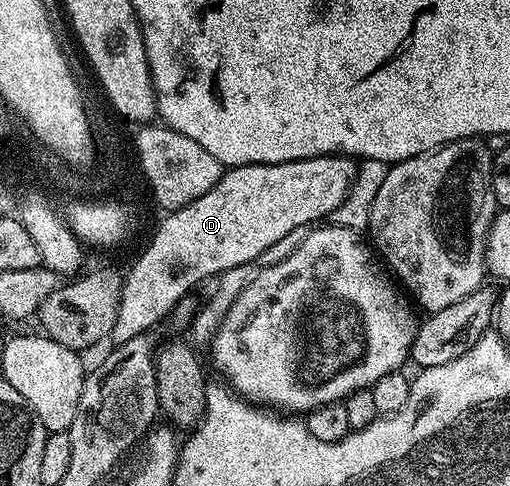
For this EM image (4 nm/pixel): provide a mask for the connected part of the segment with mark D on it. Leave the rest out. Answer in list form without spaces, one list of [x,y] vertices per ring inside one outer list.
[[[327,154],[269,166],[225,169],[206,196],[198,196],[198,200],[163,215],[148,247],[126,270],[111,341],[119,344],[149,333],[199,282],[248,266],[270,244],[278,244],[286,232],[327,219],[343,204],[357,167],[347,156]]]

